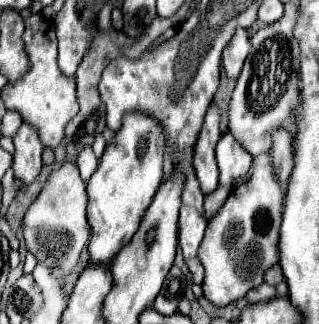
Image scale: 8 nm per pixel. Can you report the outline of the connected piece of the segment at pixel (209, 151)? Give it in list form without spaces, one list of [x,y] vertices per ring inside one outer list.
[[[210,104],[202,130],[198,134],[198,142],[194,146],[194,168],[204,194],[210,194],[212,190],[218,188],[218,166],[214,156],[216,142],[220,140],[218,124],[220,124],[220,110],[216,104]]]

